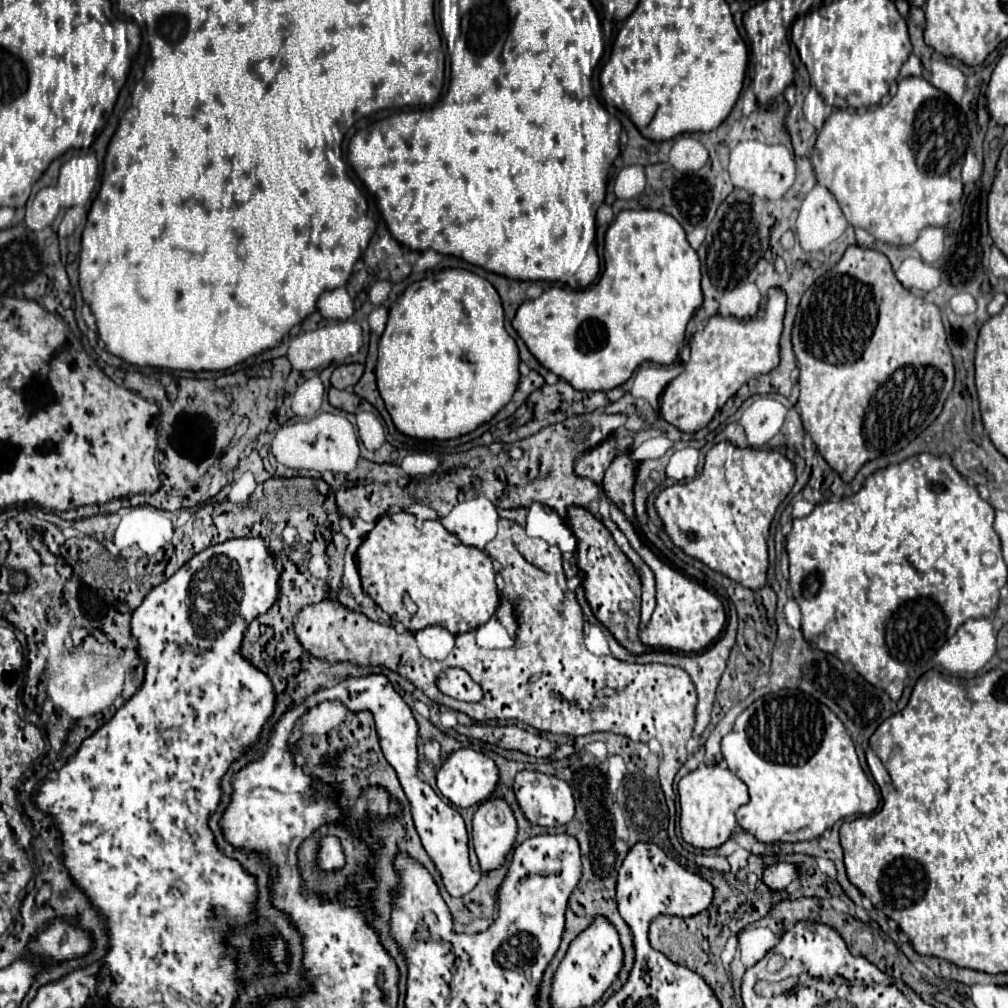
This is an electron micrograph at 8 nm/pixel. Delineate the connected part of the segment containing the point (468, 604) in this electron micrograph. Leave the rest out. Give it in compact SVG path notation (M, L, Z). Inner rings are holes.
M397 512L391 516L383 516L375 528L369 532L367 540L357 550L359 556L359 574L361 584L369 592L369 596L375 600L375 604L391 616L391 620L401 622L411 632L419 632L427 626L443 626L451 634L469 632L485 622L491 620L491 616L499 608L499 590L495 584L495 568L493 560L487 552L481 552L475 546L465 546L455 534L449 534L447 528L439 520L423 520L419 522L409 512ZM403 594L407 594L417 604L417 614L411 616L405 610Z

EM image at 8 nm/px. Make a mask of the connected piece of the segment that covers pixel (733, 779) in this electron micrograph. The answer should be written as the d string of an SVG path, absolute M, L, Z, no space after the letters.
M701 764L697 770L679 780L677 792L681 804L681 836L695 848L719 848L721 844L725 844L737 828L735 812L739 810L739 806L749 802L747 786L723 764Z

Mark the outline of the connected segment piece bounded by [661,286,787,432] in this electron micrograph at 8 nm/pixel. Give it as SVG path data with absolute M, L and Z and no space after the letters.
M771 288L759 312L747 320L733 316L711 316L705 330L691 338L691 358L685 370L671 380L661 396L661 416L683 432L697 432L711 422L717 410L749 380L779 366L779 340L785 318L785 292Z

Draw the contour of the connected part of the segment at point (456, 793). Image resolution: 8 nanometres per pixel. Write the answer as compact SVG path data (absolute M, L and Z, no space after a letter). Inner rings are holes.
M459 748L447 756L447 760L441 764L441 768L435 774L437 788L441 794L453 804L453 806L473 806L491 796L491 792L497 786L499 780L499 770L495 762L485 756L483 752L477 752L473 748Z

